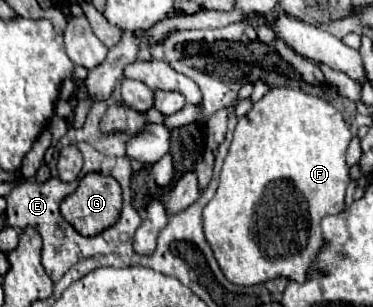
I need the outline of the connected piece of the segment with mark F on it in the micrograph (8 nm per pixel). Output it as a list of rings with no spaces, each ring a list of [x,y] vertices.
[[[289,87],[271,89],[269,93],[263,95],[263,99],[259,99],[253,105],[253,109],[245,117],[239,119],[239,123],[235,127],[235,133],[233,133],[231,147],[229,147],[229,155],[223,163],[219,189],[217,189],[215,197],[203,209],[205,239],[211,245],[211,249],[215,253],[215,259],[217,259],[223,275],[227,277],[227,281],[231,281],[235,285],[259,285],[259,283],[267,283],[267,281],[277,279],[277,277],[287,277],[291,281],[305,283],[307,279],[311,279],[311,275],[309,275],[311,271],[319,271],[317,257],[319,257],[319,253],[325,245],[325,237],[323,237],[323,231],[321,231],[321,219],[327,217],[327,215],[339,215],[345,209],[345,191],[351,183],[351,167],[345,163],[345,151],[347,151],[347,145],[349,145],[351,137],[353,135],[351,135],[349,127],[345,125],[341,113],[331,103],[327,103],[321,97],[313,97],[313,95],[307,95],[299,89],[289,89]]]

